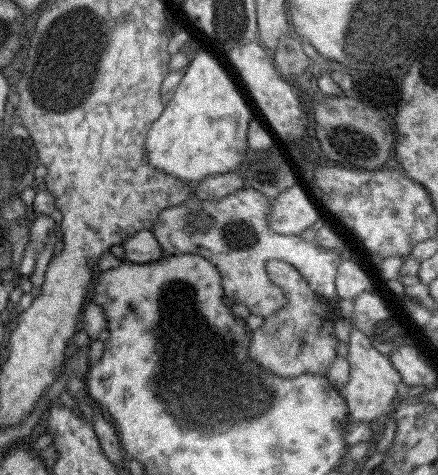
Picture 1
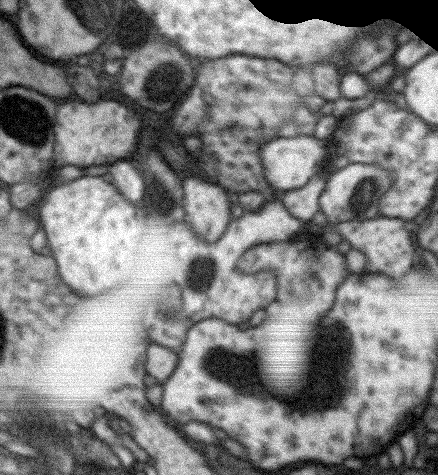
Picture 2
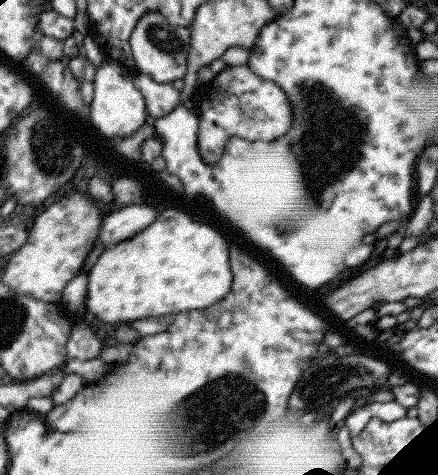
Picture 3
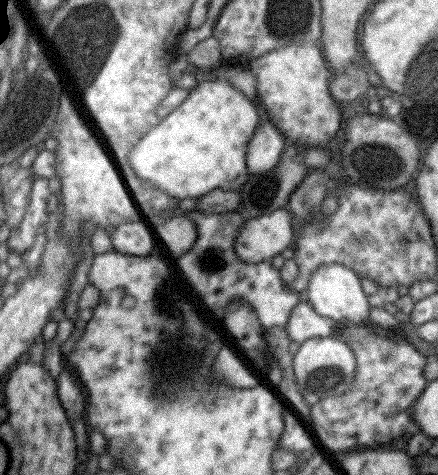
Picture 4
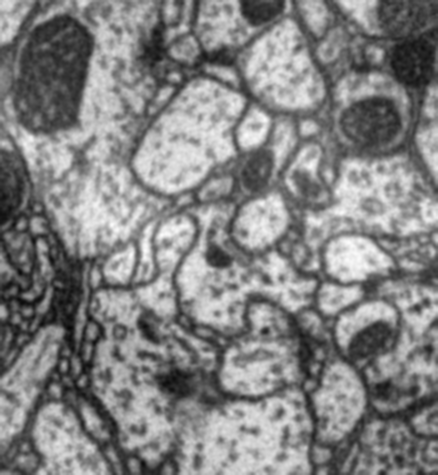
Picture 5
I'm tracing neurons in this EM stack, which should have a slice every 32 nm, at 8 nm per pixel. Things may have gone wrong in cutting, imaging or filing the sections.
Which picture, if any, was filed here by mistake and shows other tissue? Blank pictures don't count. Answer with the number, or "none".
none

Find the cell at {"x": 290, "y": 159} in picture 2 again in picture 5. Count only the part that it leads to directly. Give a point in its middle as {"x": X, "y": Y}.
{"x": 352, "y": 258}

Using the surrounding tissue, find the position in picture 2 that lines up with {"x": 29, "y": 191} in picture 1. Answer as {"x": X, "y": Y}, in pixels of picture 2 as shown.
{"x": 68, "y": 422}

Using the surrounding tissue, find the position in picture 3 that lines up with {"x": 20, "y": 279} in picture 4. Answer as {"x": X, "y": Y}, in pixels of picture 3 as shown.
{"x": 396, "y": 303}

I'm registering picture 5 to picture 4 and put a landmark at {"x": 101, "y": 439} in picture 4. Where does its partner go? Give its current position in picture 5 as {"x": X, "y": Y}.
{"x": 136, "y": 464}

